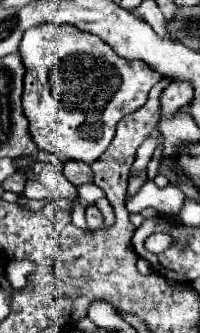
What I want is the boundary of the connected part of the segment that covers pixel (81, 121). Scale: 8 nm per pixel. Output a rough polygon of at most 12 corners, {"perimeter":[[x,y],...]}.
{"perimeter":[[61,23],[29,29],[23,115],[87,164],[161,75]]}

